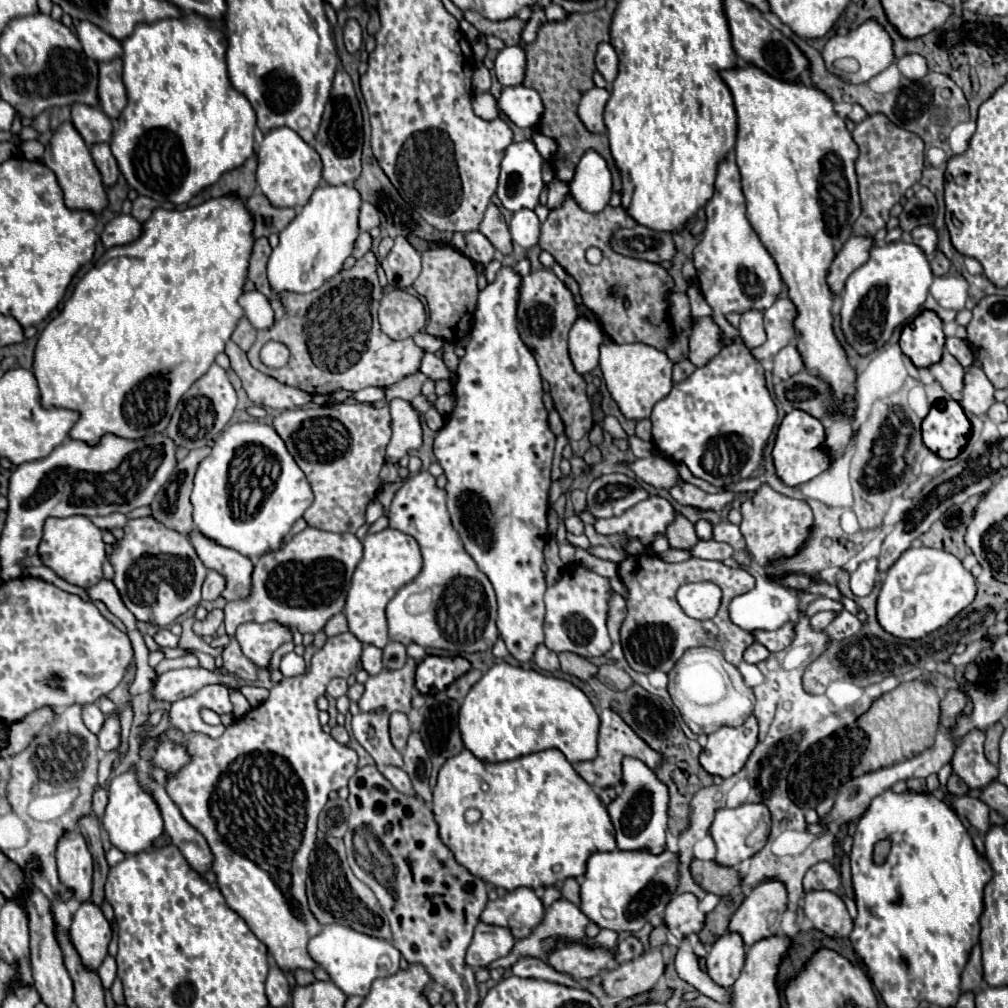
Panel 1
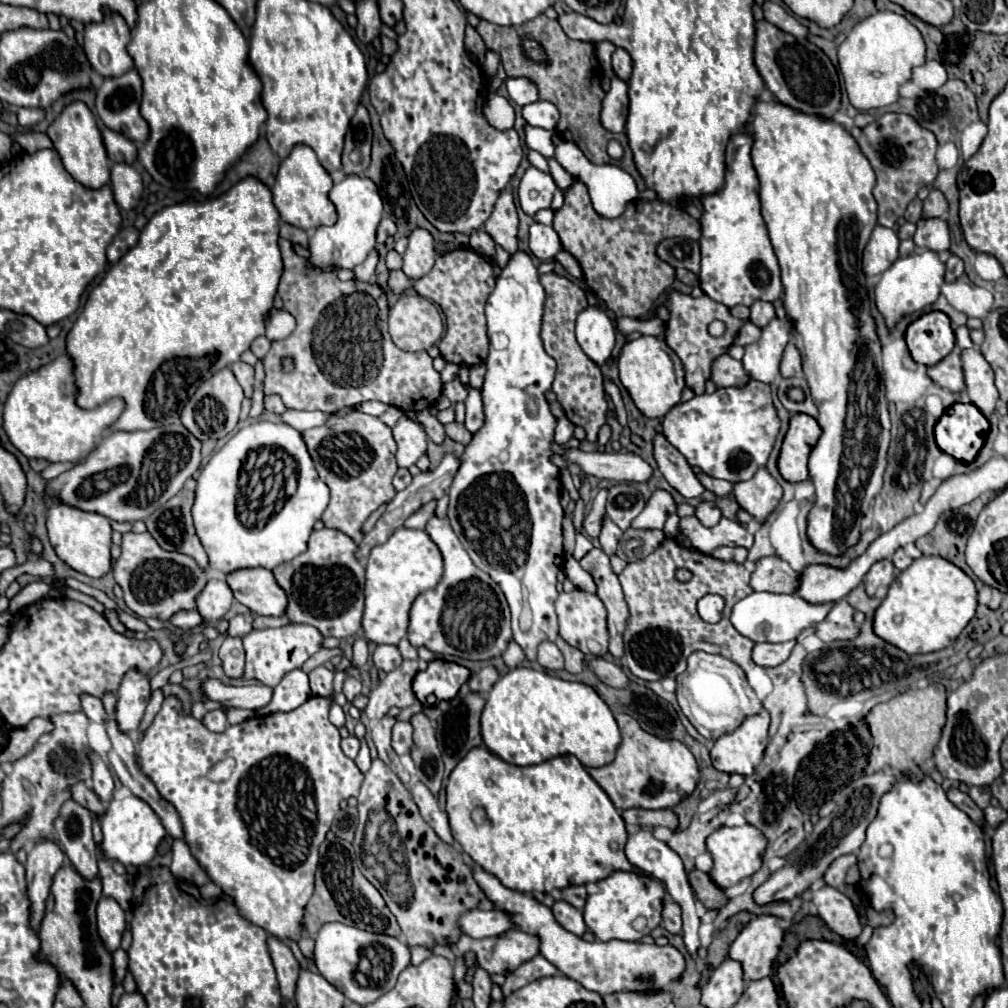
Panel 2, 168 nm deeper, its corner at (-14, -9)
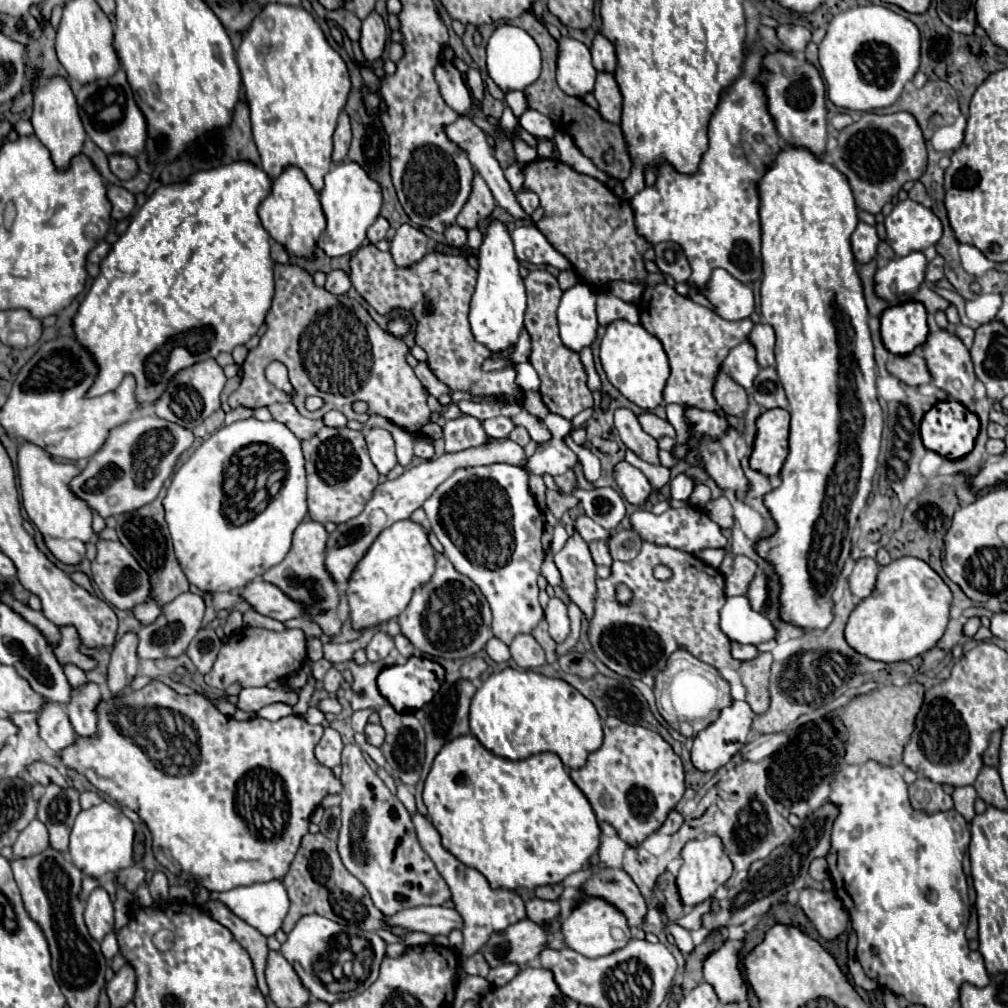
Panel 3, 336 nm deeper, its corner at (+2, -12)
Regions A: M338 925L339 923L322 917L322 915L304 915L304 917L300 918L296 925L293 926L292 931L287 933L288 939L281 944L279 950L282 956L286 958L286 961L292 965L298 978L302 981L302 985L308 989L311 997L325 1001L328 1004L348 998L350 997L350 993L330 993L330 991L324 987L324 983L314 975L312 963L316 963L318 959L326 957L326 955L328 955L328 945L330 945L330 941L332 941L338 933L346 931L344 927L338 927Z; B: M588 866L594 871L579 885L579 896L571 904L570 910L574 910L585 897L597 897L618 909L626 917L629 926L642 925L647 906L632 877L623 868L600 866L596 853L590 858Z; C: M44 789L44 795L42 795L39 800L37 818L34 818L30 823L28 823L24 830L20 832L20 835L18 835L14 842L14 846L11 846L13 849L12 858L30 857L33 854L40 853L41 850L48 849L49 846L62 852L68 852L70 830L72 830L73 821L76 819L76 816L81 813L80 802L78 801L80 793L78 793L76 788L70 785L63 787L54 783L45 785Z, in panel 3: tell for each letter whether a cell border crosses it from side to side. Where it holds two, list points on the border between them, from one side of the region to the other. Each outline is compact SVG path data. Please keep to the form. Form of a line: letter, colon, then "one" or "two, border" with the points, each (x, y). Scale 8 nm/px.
A: one
B: one
C: two, border (36, 818), (47, 829), (50, 845)

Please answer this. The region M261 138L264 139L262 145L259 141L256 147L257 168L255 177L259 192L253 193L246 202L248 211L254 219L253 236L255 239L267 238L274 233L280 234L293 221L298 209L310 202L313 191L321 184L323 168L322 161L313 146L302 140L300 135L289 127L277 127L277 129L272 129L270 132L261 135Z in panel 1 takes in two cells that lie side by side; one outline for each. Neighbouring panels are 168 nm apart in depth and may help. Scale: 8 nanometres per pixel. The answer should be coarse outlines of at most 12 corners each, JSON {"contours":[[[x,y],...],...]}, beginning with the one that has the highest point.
{"contours":[[[289,127],[261,135],[259,193],[298,211],[322,182],[317,151]],[[259,192],[247,199],[255,239],[280,234],[297,211],[271,205]]]}

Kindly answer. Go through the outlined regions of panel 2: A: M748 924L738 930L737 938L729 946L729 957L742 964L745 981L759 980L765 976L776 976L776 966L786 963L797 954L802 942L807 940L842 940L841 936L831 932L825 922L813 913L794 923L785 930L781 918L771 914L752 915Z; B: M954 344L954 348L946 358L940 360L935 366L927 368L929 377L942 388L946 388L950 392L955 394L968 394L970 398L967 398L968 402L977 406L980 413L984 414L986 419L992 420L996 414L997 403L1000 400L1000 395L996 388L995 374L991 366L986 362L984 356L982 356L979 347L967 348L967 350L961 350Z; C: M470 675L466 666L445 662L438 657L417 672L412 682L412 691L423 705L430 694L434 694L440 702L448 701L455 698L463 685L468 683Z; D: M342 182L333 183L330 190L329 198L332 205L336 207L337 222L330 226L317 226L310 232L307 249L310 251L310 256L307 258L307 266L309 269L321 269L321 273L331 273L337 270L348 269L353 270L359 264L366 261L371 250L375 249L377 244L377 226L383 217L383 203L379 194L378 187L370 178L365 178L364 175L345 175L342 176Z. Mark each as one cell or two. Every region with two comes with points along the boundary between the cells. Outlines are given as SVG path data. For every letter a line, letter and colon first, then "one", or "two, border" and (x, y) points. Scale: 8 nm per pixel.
A: two, border (786, 930), (777, 953), (777, 963)
B: two, border (961, 351), (960, 356), (965, 385), (964, 393)
C: one
D: one

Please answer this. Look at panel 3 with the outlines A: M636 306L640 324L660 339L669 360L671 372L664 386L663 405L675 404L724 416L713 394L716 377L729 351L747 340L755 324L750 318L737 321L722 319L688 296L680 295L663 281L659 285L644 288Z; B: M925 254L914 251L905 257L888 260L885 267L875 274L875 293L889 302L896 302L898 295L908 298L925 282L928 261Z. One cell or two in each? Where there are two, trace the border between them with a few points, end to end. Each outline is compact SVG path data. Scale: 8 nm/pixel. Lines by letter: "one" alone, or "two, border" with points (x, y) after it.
A: one
B: one

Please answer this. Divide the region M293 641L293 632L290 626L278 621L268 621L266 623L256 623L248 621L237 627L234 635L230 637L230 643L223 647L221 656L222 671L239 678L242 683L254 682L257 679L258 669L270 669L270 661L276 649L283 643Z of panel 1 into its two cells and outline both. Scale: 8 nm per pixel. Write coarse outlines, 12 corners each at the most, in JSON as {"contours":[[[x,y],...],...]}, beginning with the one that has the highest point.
{"contours":[[[248,621],[233,636],[256,667],[270,669],[274,651],[293,641],[278,621]],[[234,636],[221,652],[222,671],[254,682],[259,668]]]}

